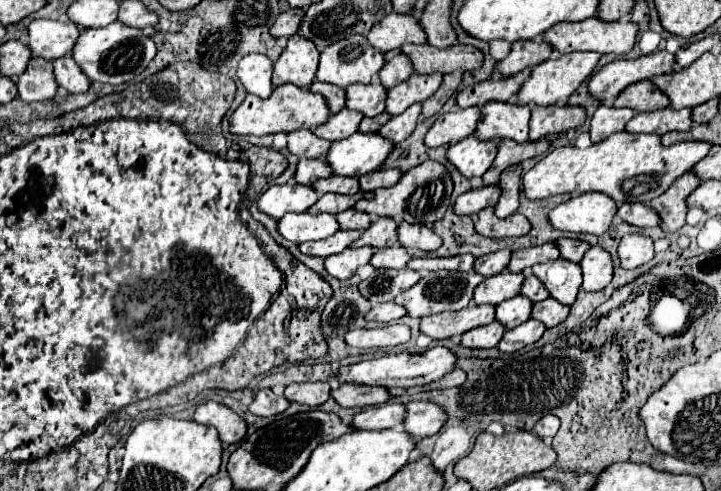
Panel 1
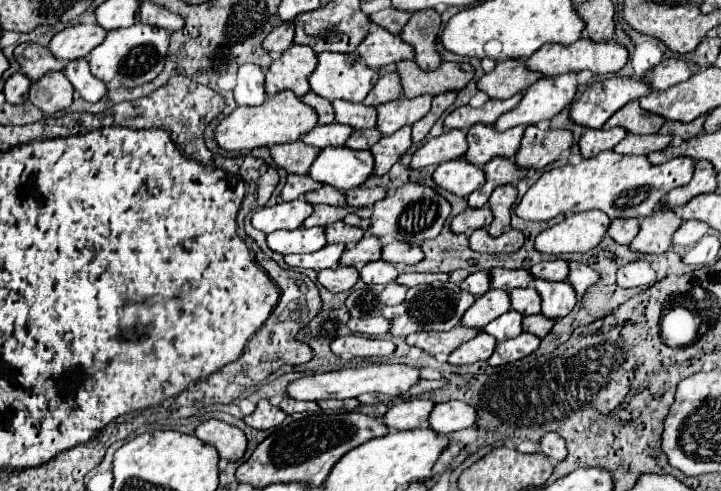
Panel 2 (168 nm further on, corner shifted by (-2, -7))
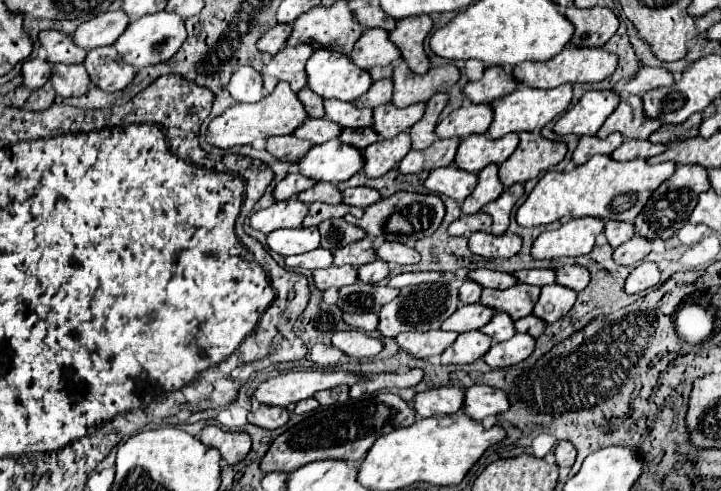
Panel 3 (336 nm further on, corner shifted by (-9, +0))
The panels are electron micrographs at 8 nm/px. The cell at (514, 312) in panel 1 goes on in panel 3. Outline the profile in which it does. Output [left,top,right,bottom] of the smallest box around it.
[482,311,516,343]

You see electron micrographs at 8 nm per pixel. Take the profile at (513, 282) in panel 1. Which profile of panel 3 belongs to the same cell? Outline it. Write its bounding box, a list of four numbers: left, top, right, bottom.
[440,303,496,333]

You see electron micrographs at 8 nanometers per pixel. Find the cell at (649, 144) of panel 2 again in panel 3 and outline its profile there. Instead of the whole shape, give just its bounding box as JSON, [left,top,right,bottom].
[612,139,666,161]

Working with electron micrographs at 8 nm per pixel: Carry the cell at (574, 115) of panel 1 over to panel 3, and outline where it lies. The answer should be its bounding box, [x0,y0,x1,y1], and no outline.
[500,131,566,189]

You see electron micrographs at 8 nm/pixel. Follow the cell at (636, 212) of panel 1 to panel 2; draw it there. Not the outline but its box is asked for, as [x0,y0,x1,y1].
[607,218,639,244]

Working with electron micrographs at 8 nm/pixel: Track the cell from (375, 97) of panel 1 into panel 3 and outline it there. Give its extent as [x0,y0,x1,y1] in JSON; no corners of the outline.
[326,99,372,127]

